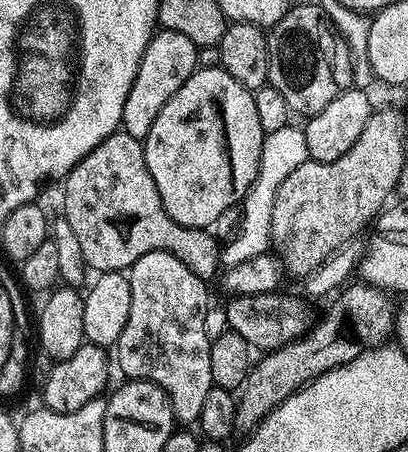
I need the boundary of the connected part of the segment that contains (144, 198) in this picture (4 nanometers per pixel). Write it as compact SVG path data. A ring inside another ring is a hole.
M118 131L105 137L103 143L99 143L99 147L95 147L89 154L85 156L76 167L70 171L68 177L64 178L65 185L65 209L63 216L71 223L71 231L75 231L75 239L79 239L79 247L83 250L83 259L86 266L90 270L100 271L101 273L111 273L114 271L128 271L140 257L147 255L151 251L163 251L175 255L182 263L191 267L191 271L195 271L195 275L199 275L201 280L209 283L212 282L212 277L216 275L217 268L222 268L221 250L219 241L212 237L212 232L209 229L188 229L179 223L175 223L175 219L171 219L171 215L167 215L167 211L163 207L163 199L159 199L159 187L155 187L155 179L151 179L151 171L147 171L147 159L145 158L145 147L142 142L135 140L131 135L127 135L123 131Z

